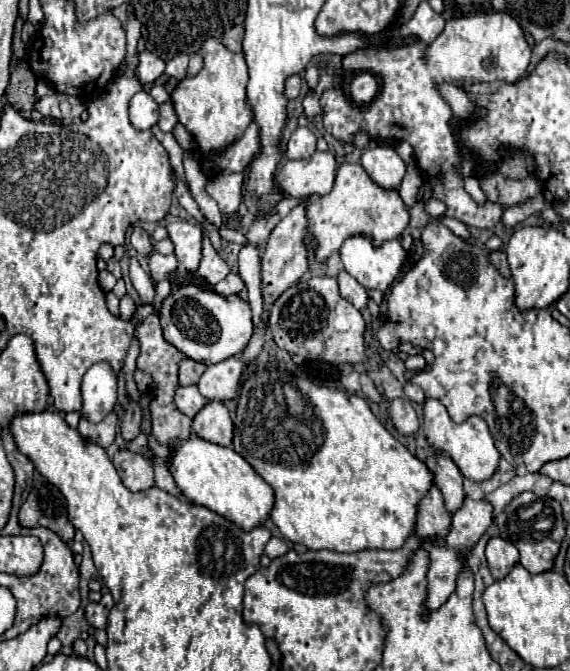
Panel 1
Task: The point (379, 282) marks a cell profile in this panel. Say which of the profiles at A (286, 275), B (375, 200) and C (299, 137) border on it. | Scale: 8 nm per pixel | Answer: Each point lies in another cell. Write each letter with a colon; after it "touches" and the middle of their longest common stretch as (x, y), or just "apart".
A: apart
B: touches (369, 238)
C: apart

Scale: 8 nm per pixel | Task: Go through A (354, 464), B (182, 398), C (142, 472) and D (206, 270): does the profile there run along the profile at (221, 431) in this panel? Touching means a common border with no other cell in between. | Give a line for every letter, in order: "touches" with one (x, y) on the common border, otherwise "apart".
A: touches (233, 432)
B: touches (201, 409)
C: apart
D: apart

